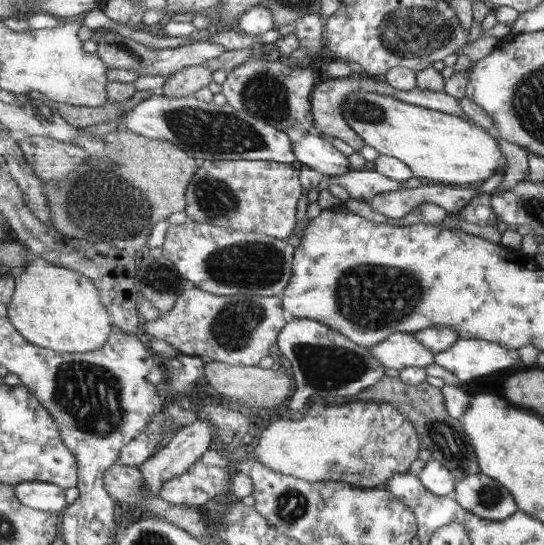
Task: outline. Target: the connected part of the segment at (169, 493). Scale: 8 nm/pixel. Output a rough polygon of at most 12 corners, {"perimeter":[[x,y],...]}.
{"perimeter":[[209,450],[165,482],[173,505],[199,507],[232,492],[228,457]]}

